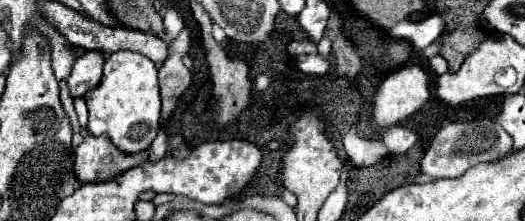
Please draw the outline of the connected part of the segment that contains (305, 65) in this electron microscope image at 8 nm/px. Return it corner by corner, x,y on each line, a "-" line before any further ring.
320,54
301,55
297,58
297,68
306,74
323,75
328,70
328,58

